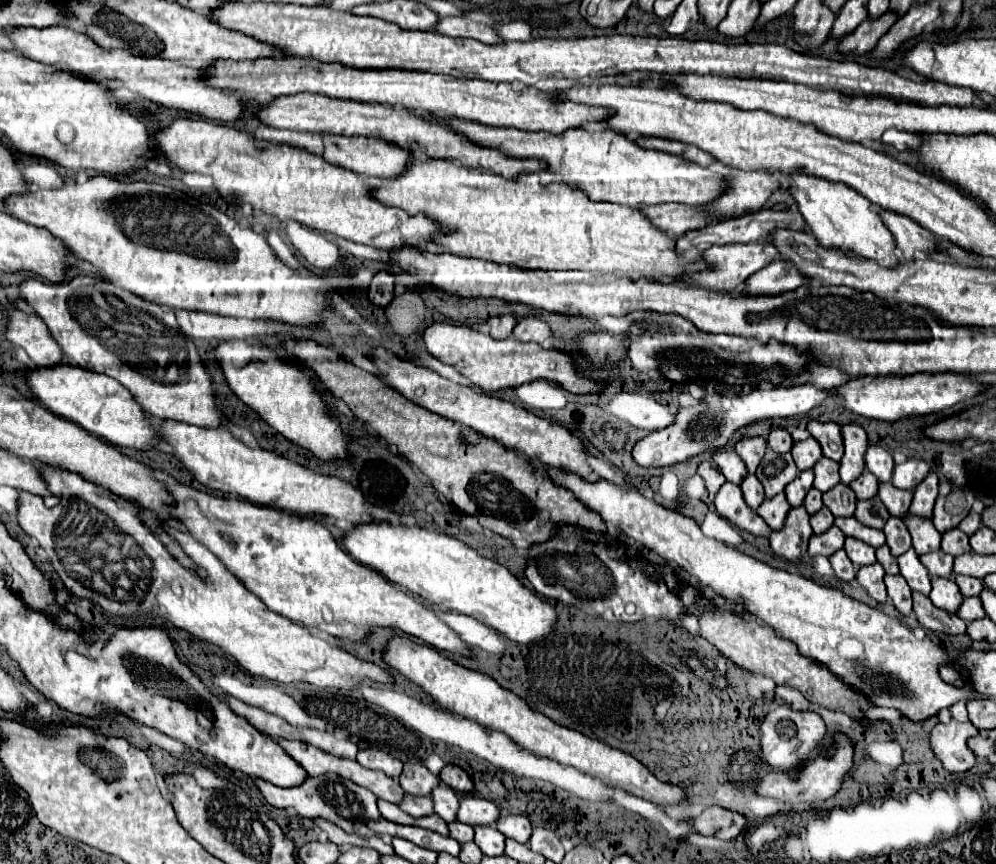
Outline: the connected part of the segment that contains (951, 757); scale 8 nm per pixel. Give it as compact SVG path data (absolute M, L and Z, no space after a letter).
M952 719L950 723L938 723L932 729L930 747L942 761L944 769L948 769L950 773L964 773L976 763L974 753L966 745L966 739L976 733L978 729L970 721L960 723L956 719Z

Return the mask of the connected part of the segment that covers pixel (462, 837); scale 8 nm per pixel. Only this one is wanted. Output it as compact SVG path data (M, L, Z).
M460 821L448 823L448 831L450 831L450 837L456 839L458 843L468 843L468 841L472 841L472 837L474 837L472 827L470 827L470 825L464 825L464 823L460 823Z

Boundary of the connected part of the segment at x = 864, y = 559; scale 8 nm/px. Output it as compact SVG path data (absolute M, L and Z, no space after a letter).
M846 537L846 543L844 543L844 551L846 555L850 557L850 561L856 565L856 567L862 567L862 565L870 565L870 563L876 563L876 555L874 555L874 549L868 547L866 543L862 543L860 539L852 539L852 537Z

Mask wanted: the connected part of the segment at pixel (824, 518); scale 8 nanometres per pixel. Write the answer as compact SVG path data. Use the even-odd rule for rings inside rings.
M822 507L816 515L812 515L812 517L810 517L810 525L812 525L812 529L814 529L814 533L816 533L816 535L824 533L826 529L830 529L830 527L832 527L832 523L834 523L834 517L830 515L830 511L828 511L826 507Z

